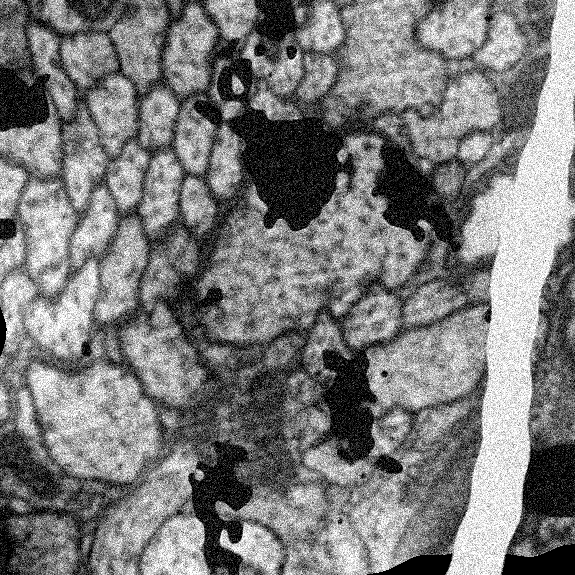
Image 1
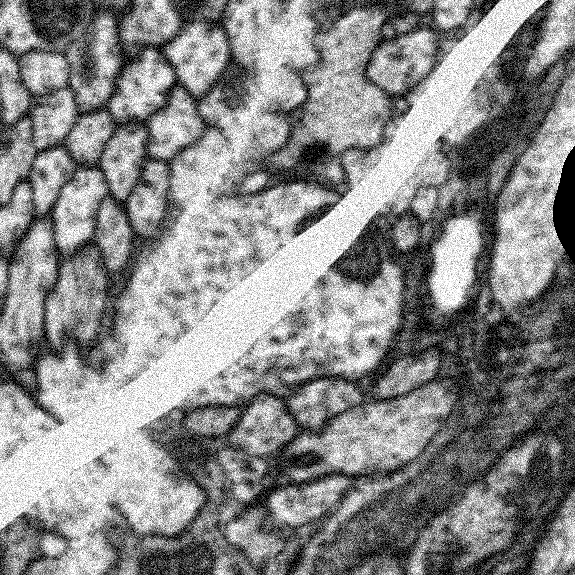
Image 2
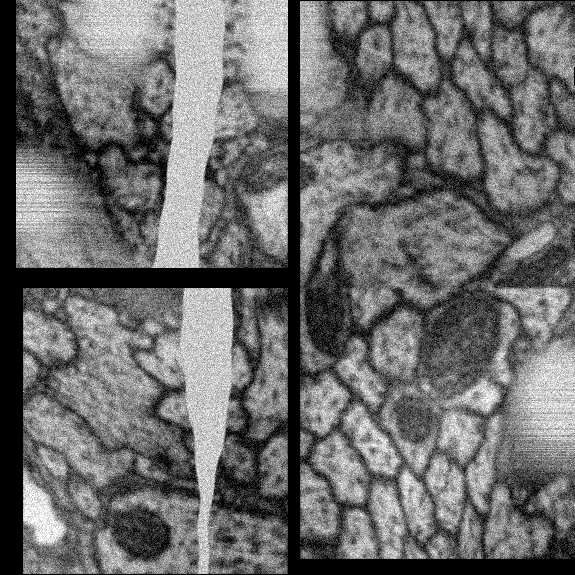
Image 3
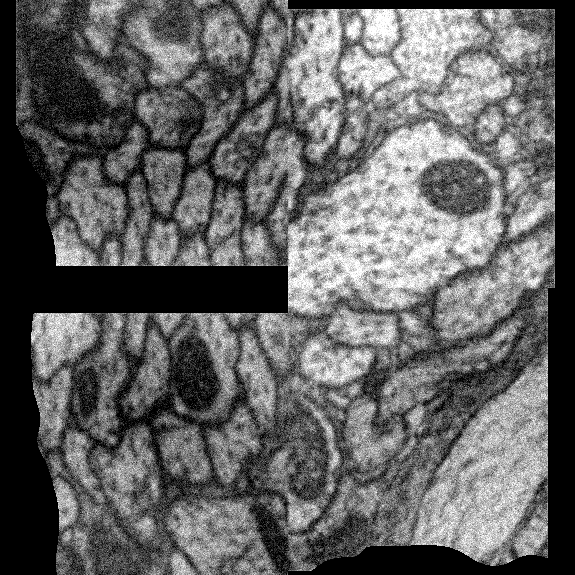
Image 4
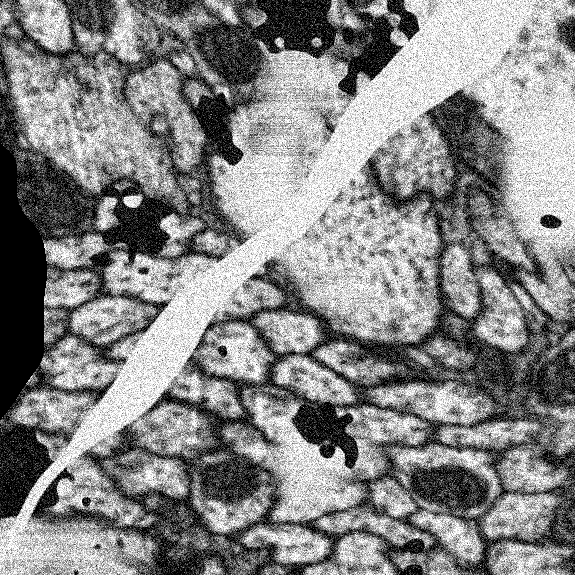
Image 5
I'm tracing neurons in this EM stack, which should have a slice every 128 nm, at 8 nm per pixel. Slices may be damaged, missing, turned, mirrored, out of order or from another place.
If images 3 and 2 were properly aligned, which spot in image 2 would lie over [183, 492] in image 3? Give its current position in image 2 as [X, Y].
[299, 185]

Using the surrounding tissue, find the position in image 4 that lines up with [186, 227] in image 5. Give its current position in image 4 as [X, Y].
[375, 100]

